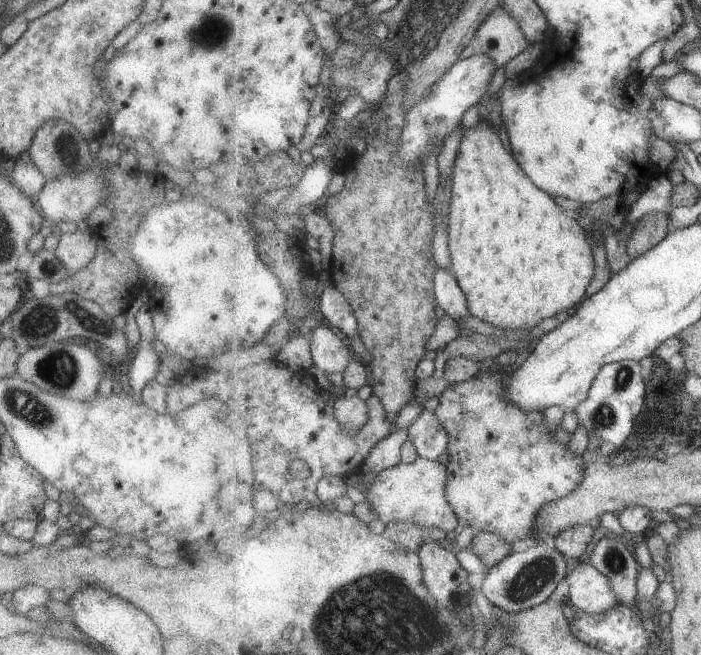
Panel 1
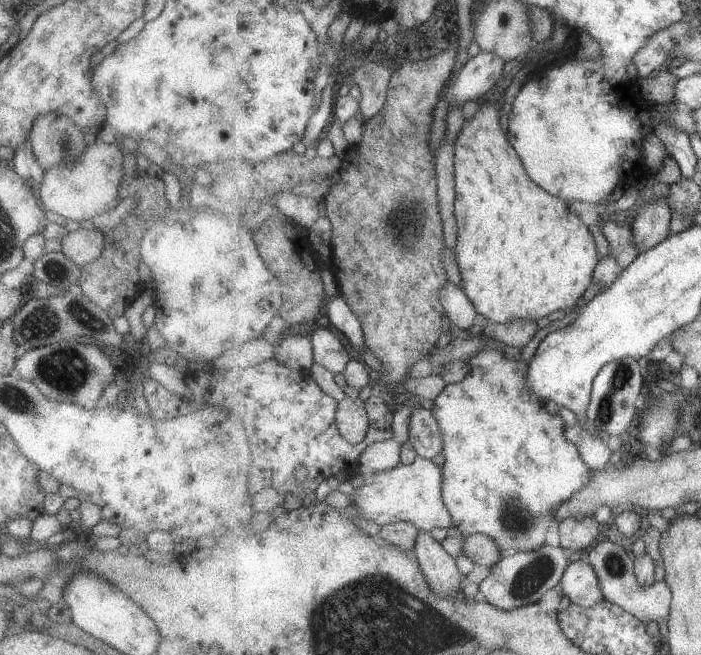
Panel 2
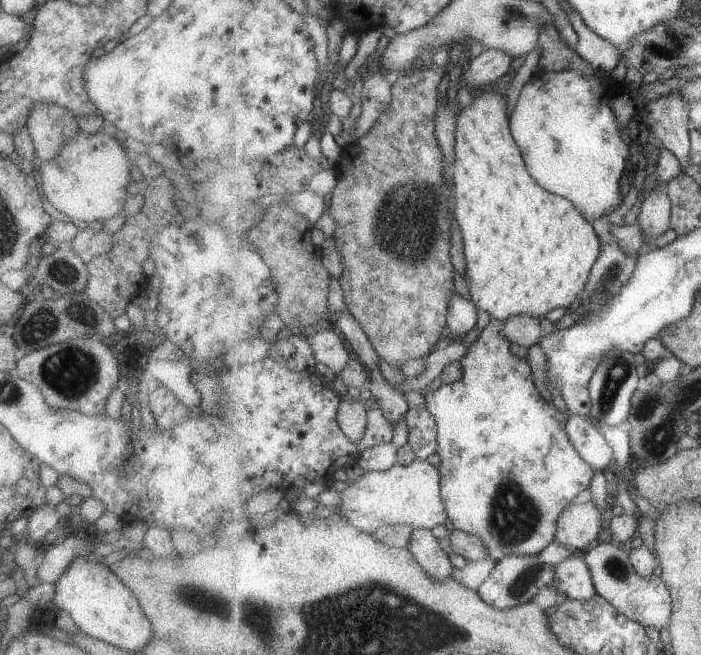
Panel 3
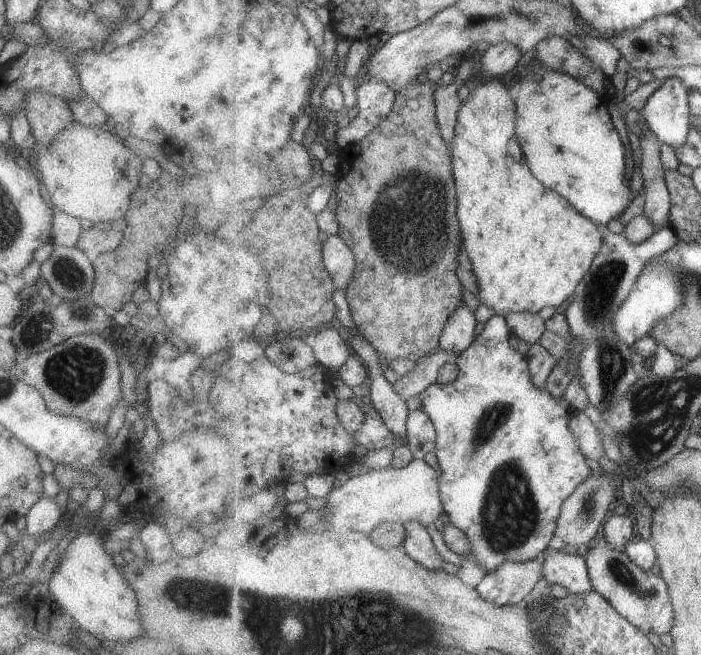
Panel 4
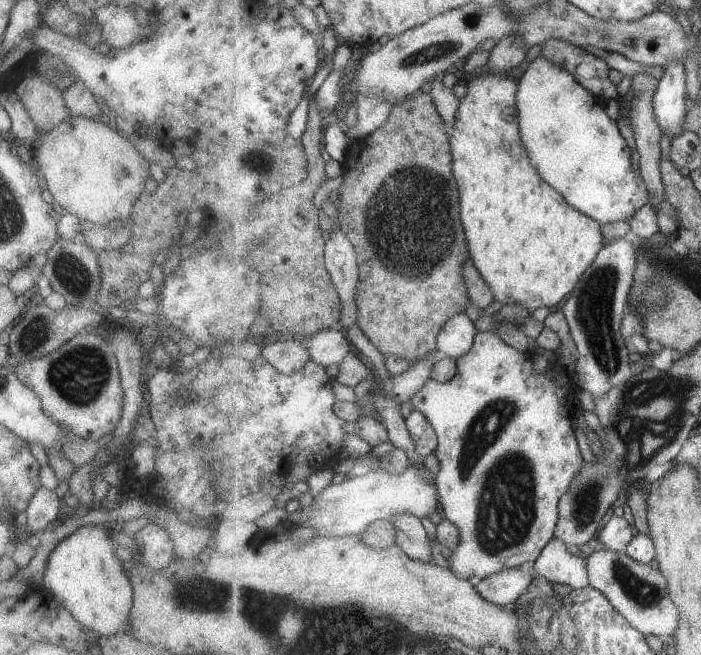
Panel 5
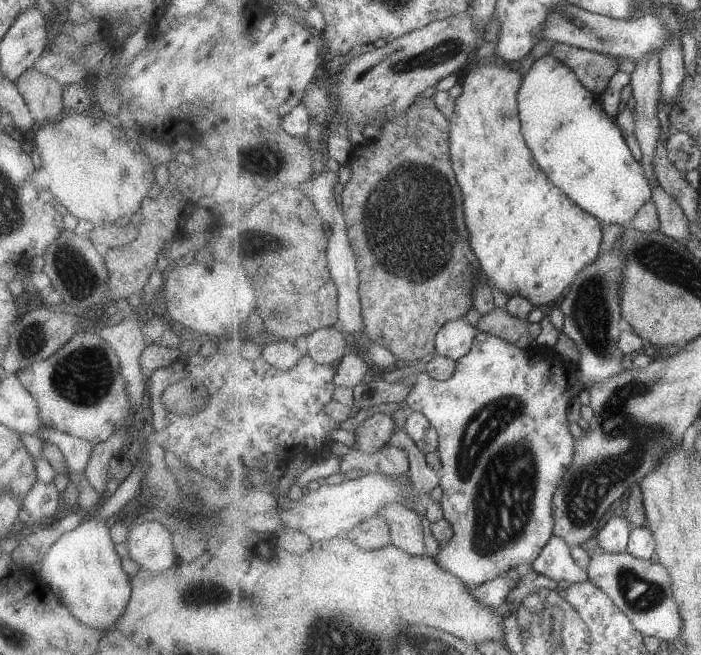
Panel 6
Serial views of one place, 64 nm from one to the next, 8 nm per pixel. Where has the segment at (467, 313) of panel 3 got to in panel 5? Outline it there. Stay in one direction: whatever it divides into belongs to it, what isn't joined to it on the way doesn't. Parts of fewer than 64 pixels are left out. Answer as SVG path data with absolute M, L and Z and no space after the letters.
M460 312L446 322L439 333L436 348L447 357L458 359L473 348L477 333L475 321L465 312Z

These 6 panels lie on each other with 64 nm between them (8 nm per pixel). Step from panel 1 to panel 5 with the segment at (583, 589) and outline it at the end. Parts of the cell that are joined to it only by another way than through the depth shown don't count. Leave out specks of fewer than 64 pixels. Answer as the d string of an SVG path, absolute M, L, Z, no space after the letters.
M551 541L539 558L533 563L535 576L547 583L568 584L573 589L590 586L587 559L567 552L567 545L561 541Z

